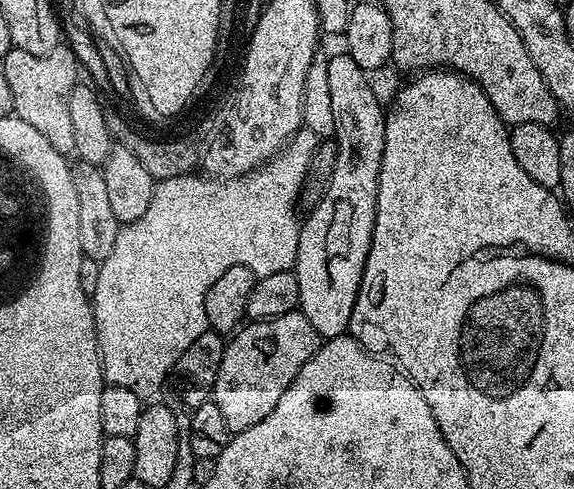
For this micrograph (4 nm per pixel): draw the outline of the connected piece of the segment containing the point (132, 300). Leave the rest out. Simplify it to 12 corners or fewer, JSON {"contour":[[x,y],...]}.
{"contour":[[320,137],[155,183],[100,261],[106,384],[157,397],[212,282],[297,265]]}

